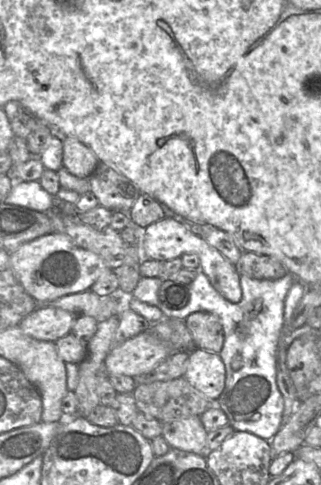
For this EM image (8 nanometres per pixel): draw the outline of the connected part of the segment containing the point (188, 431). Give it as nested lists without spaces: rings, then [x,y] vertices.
[[[189,416],[162,423],[162,437],[170,448],[206,456],[207,431],[199,416]]]

